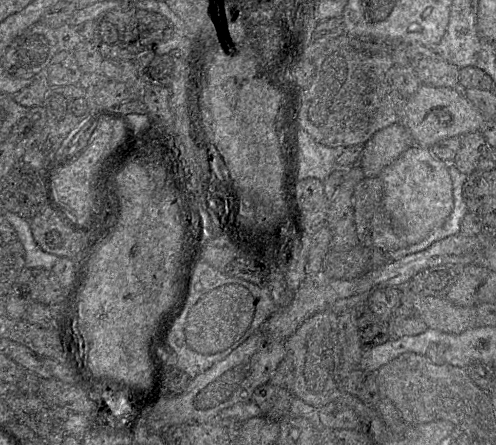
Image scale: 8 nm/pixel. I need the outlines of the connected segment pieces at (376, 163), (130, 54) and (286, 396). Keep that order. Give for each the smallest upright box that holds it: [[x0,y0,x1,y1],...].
[[358,123,412,177],[92,6,174,60],[252,382,293,421]]

